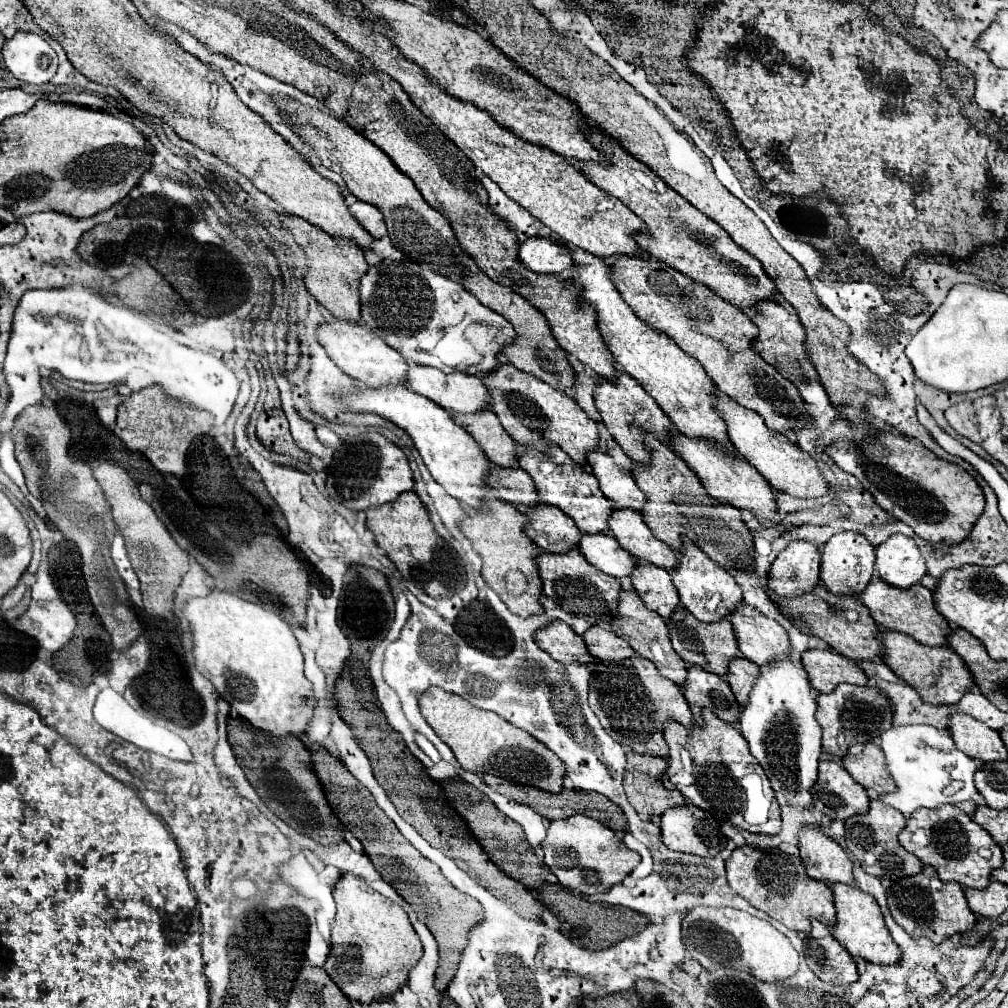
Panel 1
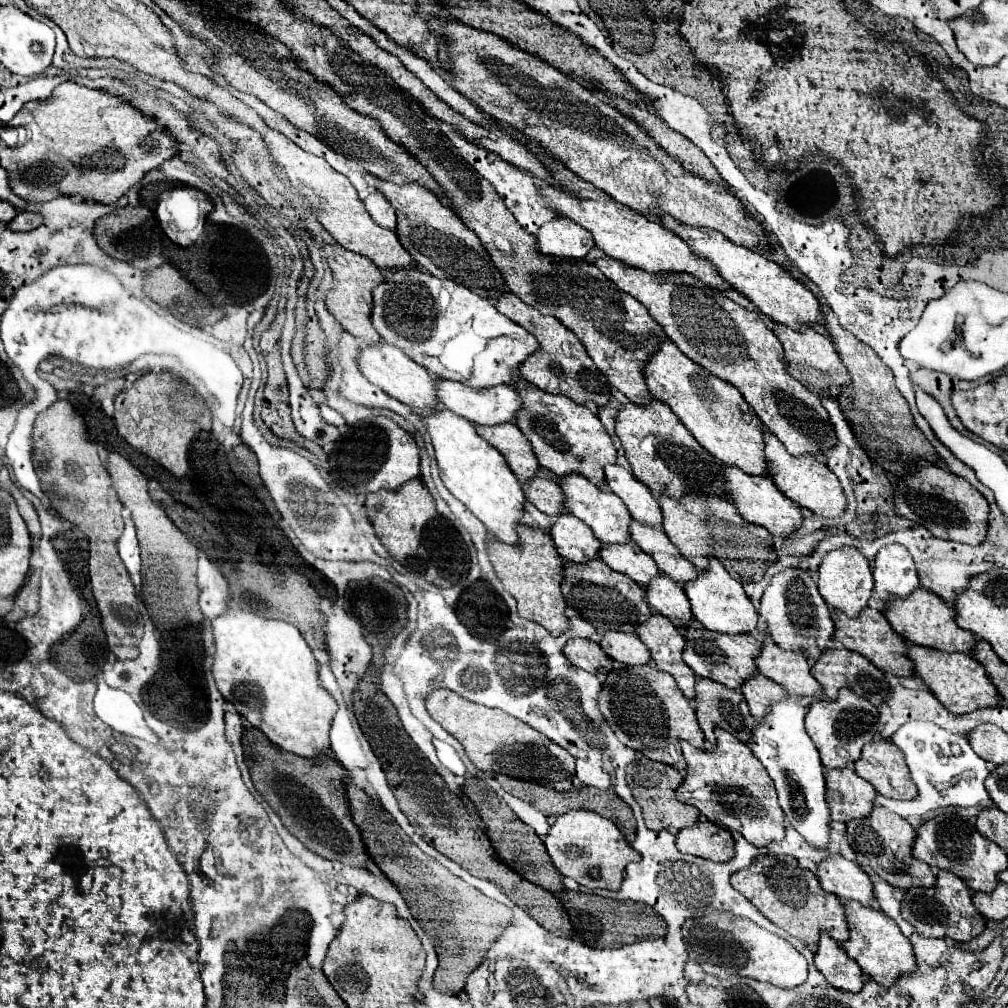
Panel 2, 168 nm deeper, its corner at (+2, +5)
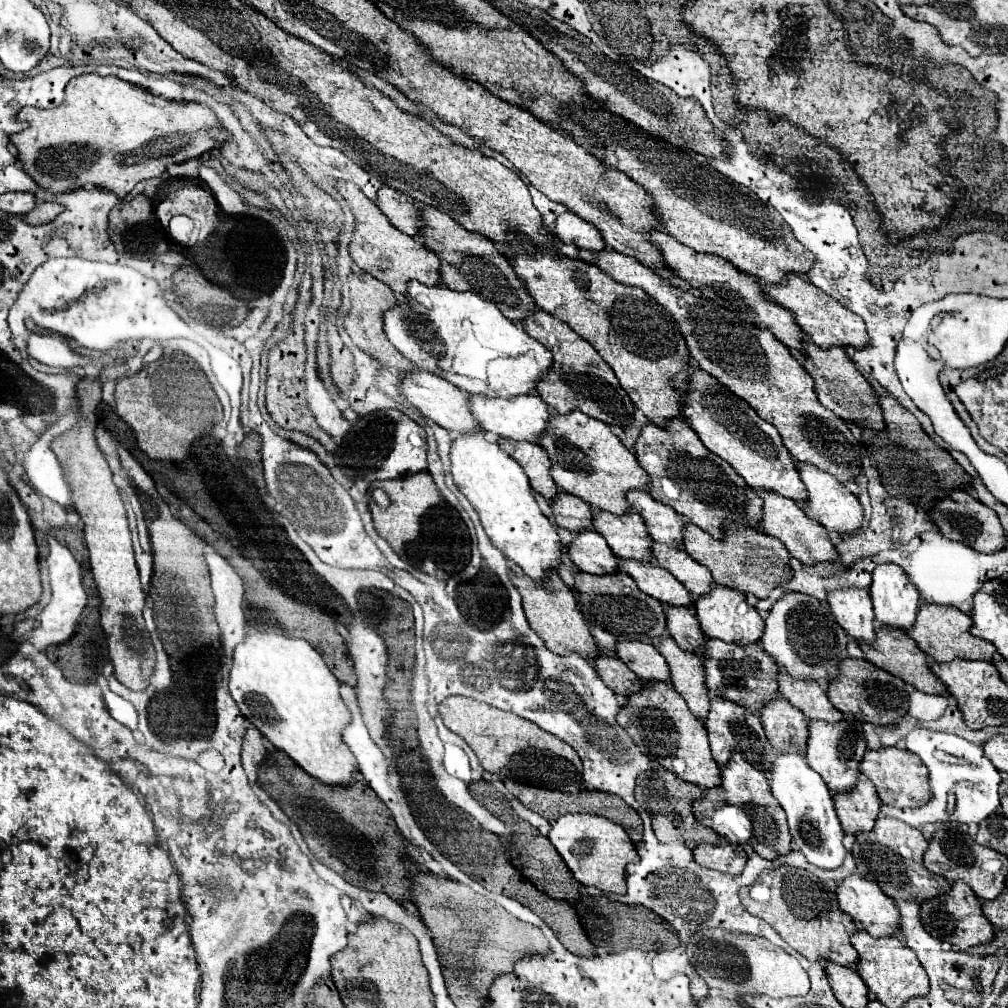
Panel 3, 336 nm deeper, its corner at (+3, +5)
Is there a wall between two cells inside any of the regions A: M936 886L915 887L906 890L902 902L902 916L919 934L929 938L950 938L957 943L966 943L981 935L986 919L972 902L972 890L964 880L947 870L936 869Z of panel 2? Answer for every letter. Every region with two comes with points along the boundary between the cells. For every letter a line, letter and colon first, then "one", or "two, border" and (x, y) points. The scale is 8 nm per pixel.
A: one

